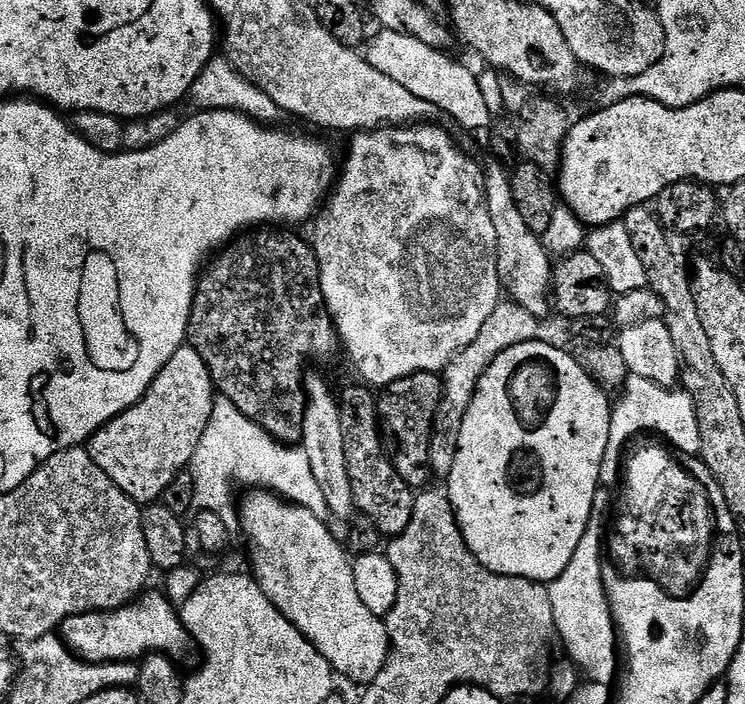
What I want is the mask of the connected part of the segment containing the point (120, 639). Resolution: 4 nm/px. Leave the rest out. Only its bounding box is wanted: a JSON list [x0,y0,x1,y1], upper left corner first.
[58,590,196,664]

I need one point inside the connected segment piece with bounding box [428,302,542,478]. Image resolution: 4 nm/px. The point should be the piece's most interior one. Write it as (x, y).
(510, 325)

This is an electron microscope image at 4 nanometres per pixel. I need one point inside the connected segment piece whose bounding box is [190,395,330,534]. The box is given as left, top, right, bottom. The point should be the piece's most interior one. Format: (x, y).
(233, 450)

